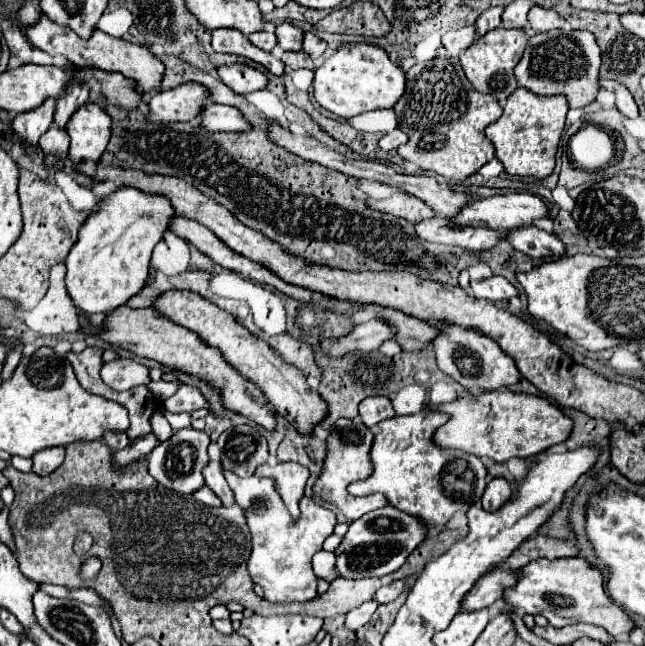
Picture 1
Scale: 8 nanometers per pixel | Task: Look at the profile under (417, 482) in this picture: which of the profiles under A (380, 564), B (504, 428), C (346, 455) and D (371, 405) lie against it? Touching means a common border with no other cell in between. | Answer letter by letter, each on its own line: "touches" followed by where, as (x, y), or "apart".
A: touches (411, 516)
B: touches (440, 426)
C: touches (366, 476)
D: touches (384, 420)

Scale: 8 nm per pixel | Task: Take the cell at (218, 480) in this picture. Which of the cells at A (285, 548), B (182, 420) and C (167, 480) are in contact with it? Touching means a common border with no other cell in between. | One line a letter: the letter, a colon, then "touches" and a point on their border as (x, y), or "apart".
A: touches (228, 485)
B: apart
C: touches (203, 473)

